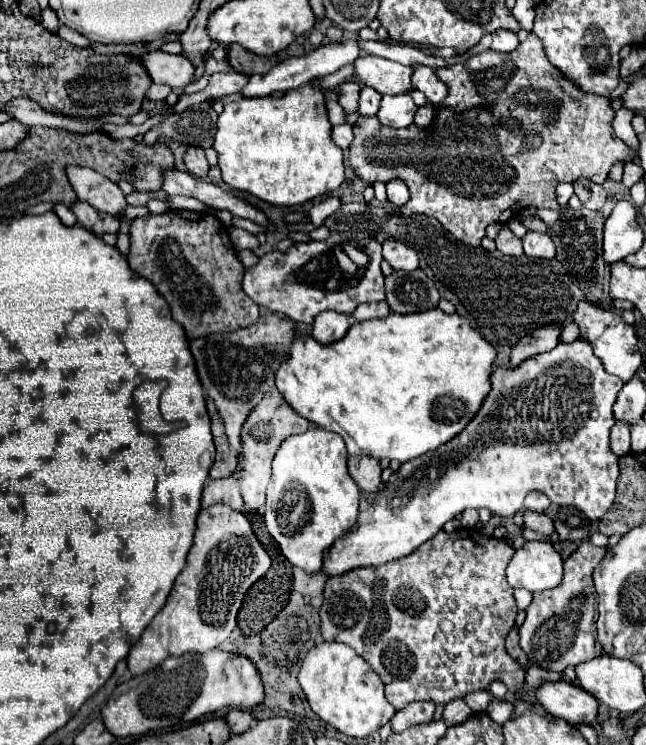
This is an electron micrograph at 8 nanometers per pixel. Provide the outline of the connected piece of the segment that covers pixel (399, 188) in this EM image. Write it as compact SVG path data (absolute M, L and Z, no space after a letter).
M389 180L387 182L387 198L393 206L401 208L409 200L409 188L403 184L403 180Z

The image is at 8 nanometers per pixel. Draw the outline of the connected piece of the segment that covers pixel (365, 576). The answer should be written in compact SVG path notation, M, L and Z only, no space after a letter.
M441 530L433 540L427 540L401 560L329 578L321 606L321 634L327 642L345 642L357 650L381 676L385 696L397 710L417 700L447 704L455 698L465 698L469 692L485 690L493 680L501 680L511 694L517 694L525 682L525 668L505 650L507 632L517 616L513 588L505 578L505 568L513 554L515 550L505 540L471 530L453 534Z

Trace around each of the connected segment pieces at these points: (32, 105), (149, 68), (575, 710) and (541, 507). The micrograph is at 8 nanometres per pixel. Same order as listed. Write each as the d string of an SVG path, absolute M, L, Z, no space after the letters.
M13 98L7 104L7 112L15 116L15 120L19 120L21 124L27 126L47 126L47 128L67 128L71 132L97 132L101 128L101 124L97 124L95 120L89 122L79 122L75 118L67 118L63 114L53 114L53 112L45 112L37 106L37 102L27 100L27 98Z
M157 50L139 56L139 60L153 84L165 84L177 90L185 88L193 78L193 66L183 54L167 54Z
M545 682L537 688L537 702L547 714L567 720L573 726L591 724L597 718L599 702L569 682Z
M531 492L527 498L525 498L525 508L527 510L533 510L533 512L545 512L549 508L549 498L541 492Z

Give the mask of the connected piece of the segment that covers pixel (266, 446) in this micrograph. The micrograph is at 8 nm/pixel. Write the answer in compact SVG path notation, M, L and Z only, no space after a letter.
M277 388L269 390L263 400L259 402L259 406L255 406L243 426L241 432L241 442L243 442L243 452L239 456L239 466L237 466L237 478L241 482L241 496L245 500L245 508L259 508L265 502L265 488L271 480L271 462L273 456L277 452L277 448L281 446L283 440L287 440L293 434L301 434L311 426L309 420L305 420L303 416L297 416L297 412L293 412L289 408L289 404L285 404L283 396L277 392Z

